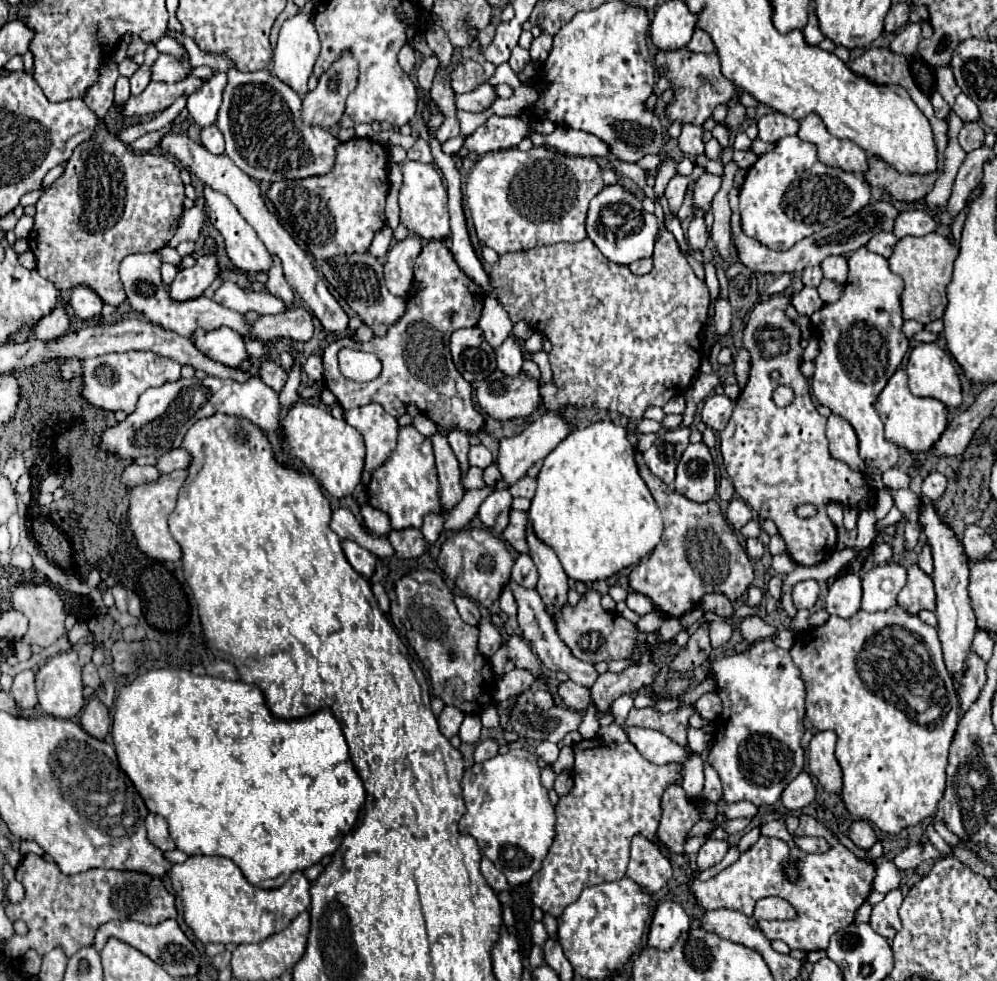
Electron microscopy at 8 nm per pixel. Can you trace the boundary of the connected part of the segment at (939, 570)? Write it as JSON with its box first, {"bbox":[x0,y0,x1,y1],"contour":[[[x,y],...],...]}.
{"bbox":[920,503,976,679],"contour":[[[926,503],[920,511],[920,523],[924,527],[924,533],[928,537],[928,543],[932,547],[934,557],[934,589],[936,589],[936,617],[938,617],[938,637],[942,641],[944,649],[944,661],[950,671],[950,675],[956,679],[966,669],[966,655],[970,651],[974,633],[976,633],[976,617],[970,605],[968,597],[968,561],[964,557],[962,545],[956,541],[954,533],[938,519],[936,509],[932,503]]]}

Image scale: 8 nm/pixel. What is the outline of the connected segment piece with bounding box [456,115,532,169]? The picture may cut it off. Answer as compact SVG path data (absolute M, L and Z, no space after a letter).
M494 115L482 127L478 127L472 137L466 139L462 151L458 153L456 167L460 169L462 157L466 157L466 153L470 153L470 151L482 155L488 151L512 149L524 137L532 139L532 131L530 131L530 125L524 123L522 117L496 117Z

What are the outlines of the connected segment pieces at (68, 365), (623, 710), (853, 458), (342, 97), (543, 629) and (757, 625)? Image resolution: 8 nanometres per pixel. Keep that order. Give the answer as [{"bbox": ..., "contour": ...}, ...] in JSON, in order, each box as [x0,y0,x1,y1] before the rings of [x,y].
[{"bbox":[58,357,84,381],"contour":[[[78,357],[66,359],[66,361],[60,365],[60,371],[58,371],[60,379],[72,381],[74,377],[82,377],[82,361],[84,361],[84,359],[78,359]]]},{"bbox":[610,695,634,725],"contour":[[[620,695],[620,697],[618,697],[614,703],[612,703],[610,711],[614,713],[614,717],[616,717],[616,723],[624,725],[624,721],[626,721],[626,717],[628,717],[628,711],[632,709],[632,705],[634,705],[634,699],[632,699],[632,695]]]},{"bbox":[826,415,866,471],"contour":[[[830,415],[826,435],[830,441],[832,457],[848,463],[852,469],[858,469],[858,471],[866,469],[862,457],[858,455],[858,437],[846,419],[838,415]]]},{"bbox":[302,51,358,129],"contour":[[[346,51],[320,77],[318,87],[304,97],[302,101],[304,123],[318,125],[324,129],[338,125],[346,109],[346,97],[356,89],[356,85],[358,85],[358,61],[354,61],[354,55]]]},{"bbox":[506,581,598,689],"contour":[[[508,581],[506,587],[514,591],[514,597],[516,597],[516,603],[518,603],[518,625],[520,625],[520,629],[522,629],[524,639],[532,645],[532,649],[536,651],[536,655],[540,657],[540,661],[542,661],[550,671],[566,671],[574,683],[586,685],[586,687],[590,689],[590,687],[594,685],[594,681],[598,679],[598,673],[596,673],[594,665],[584,663],[584,661],[578,661],[576,657],[568,655],[568,647],[560,641],[560,637],[558,637],[558,633],[556,633],[556,627],[554,627],[554,621],[552,621],[552,617],[548,615],[546,605],[542,605],[542,597],[538,597],[538,591],[536,591],[536,589],[520,587],[520,585],[514,583],[514,581]]]},{"bbox":[734,617,776,651],"contour":[[[746,617],[742,621],[742,641],[734,647],[736,651],[746,651],[752,643],[756,643],[758,639],[766,639],[766,637],[774,637],[776,629],[772,625],[766,625],[760,617]]]}]

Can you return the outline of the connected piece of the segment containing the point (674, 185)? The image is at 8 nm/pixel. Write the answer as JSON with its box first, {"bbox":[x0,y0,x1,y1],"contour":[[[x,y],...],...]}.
{"bbox":[664,166,705,215],"contour":[[[695,166],[691,175],[674,175],[674,177],[670,179],[670,183],[668,183],[664,195],[666,195],[668,203],[670,203],[670,213],[672,213],[672,215],[678,213],[678,209],[680,209],[680,205],[682,205],[682,201],[684,201],[684,195],[686,195],[688,185],[691,182],[698,180],[698,178],[705,172],[704,168]]]}

